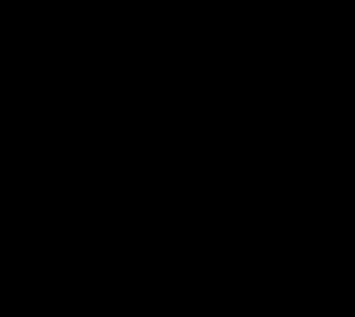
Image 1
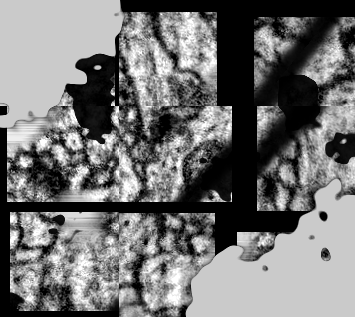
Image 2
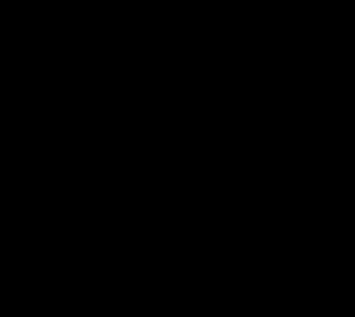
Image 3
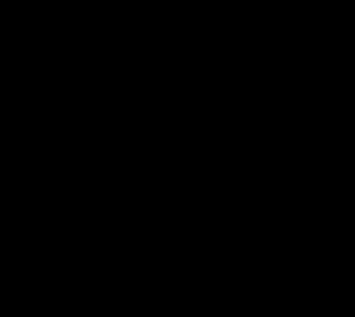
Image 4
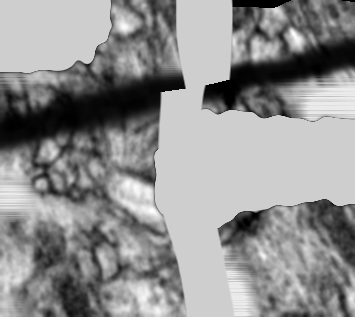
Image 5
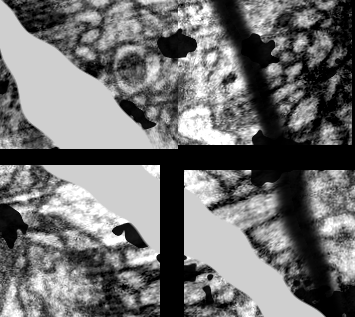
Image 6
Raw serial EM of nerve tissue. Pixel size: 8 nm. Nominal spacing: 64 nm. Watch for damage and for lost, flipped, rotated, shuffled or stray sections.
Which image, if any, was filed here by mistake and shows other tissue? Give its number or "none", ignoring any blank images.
none

